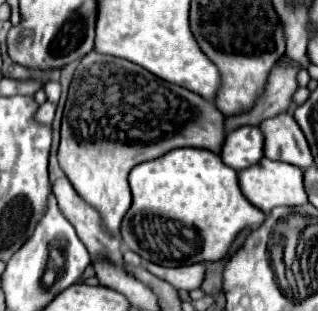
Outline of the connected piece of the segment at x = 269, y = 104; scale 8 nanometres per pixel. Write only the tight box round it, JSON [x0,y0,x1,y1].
[227,56,301,132]

